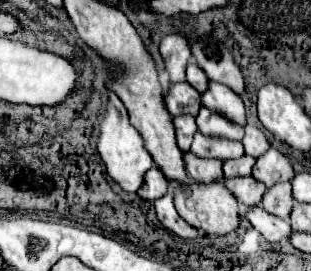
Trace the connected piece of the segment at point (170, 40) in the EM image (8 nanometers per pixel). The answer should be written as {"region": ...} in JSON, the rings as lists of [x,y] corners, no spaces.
{"region":[[[169,33],[163,37],[159,51],[165,61],[165,69],[169,73],[169,79],[171,81],[185,81],[185,67],[191,59],[187,39],[179,33]]]}

